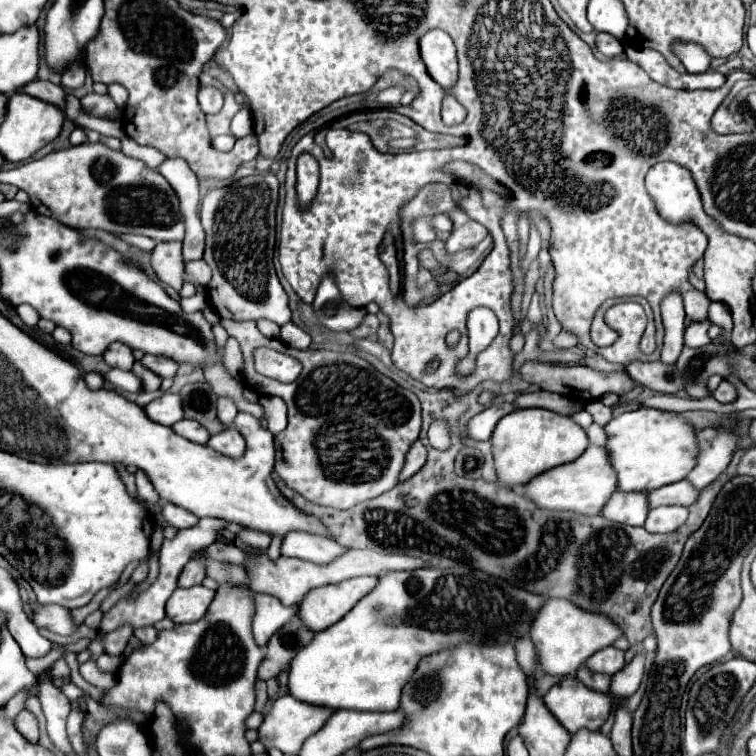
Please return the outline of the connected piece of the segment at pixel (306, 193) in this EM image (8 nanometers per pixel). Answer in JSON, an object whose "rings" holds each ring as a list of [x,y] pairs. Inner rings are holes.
{"rings":[[[304,153],[298,159],[298,199],[302,205],[308,205],[318,191],[318,163],[312,155]]]}

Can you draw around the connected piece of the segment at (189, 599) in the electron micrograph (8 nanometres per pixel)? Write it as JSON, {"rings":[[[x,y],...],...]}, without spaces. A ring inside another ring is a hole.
{"rings":[[[204,585],[196,587],[178,587],[172,597],[166,601],[166,617],[170,617],[174,623],[192,623],[198,621],[208,605],[214,599],[214,591],[206,589]]]}

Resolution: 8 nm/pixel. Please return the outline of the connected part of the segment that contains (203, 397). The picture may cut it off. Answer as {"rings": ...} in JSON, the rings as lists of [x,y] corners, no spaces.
{"rings":[[[194,383],[186,385],[182,391],[182,401],[184,401],[184,415],[186,419],[196,419],[202,423],[212,435],[228,429],[224,423],[220,423],[216,415],[216,395],[212,393],[212,387],[208,383]]]}

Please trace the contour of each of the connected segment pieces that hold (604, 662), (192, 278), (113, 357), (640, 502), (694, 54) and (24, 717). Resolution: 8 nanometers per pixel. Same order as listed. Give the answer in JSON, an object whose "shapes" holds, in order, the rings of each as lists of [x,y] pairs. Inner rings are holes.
{"shapes":[[[[606,647],[606,649],[594,653],[584,665],[590,671],[614,675],[614,673],[618,673],[624,667],[624,651],[620,651],[616,647]]],[[[196,259],[196,261],[186,261],[186,279],[192,285],[202,285],[206,287],[212,279],[212,271],[208,267],[208,263],[204,263],[204,259]]],[[[112,343],[112,347],[108,347],[108,351],[104,351],[104,361],[110,367],[128,371],[134,365],[134,355],[132,355],[130,347],[124,347],[124,343]]],[[[616,491],[606,507],[602,509],[602,515],[610,521],[616,523],[626,523],[626,525],[644,525],[648,517],[648,493],[624,493]]],[[[678,43],[676,47],[678,57],[682,59],[684,67],[688,73],[702,73],[708,71],[710,67],[710,57],[706,55],[706,51],[694,43]]],[[[22,711],[18,717],[16,717],[16,727],[18,731],[30,741],[30,743],[36,743],[38,741],[38,719],[30,713],[30,711]]]]}

